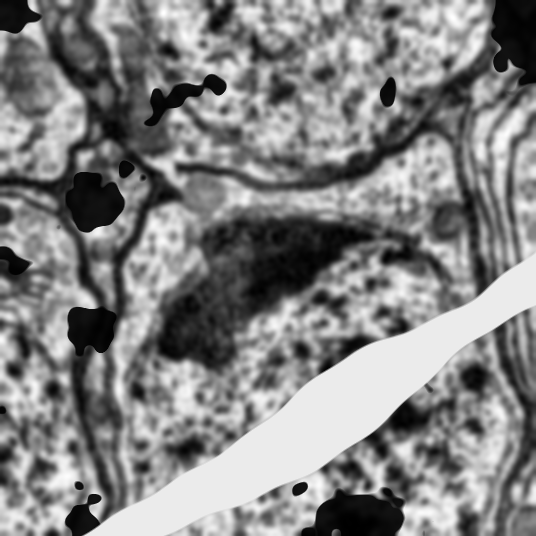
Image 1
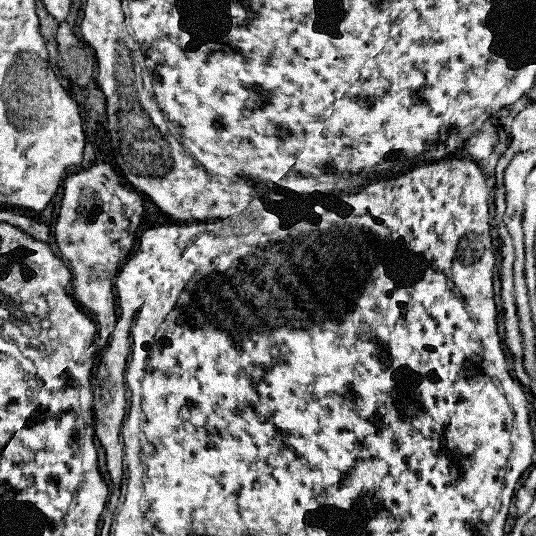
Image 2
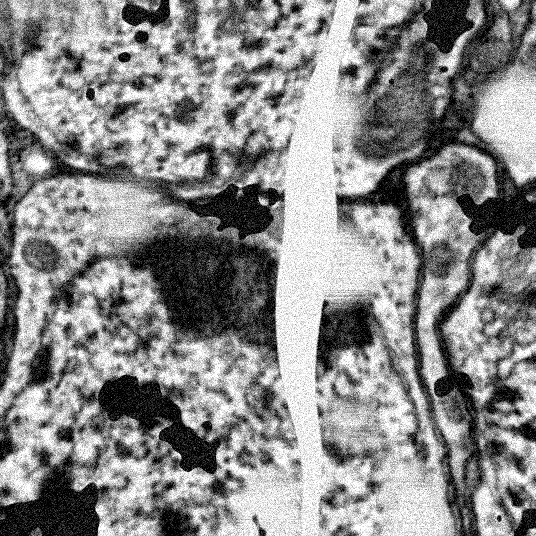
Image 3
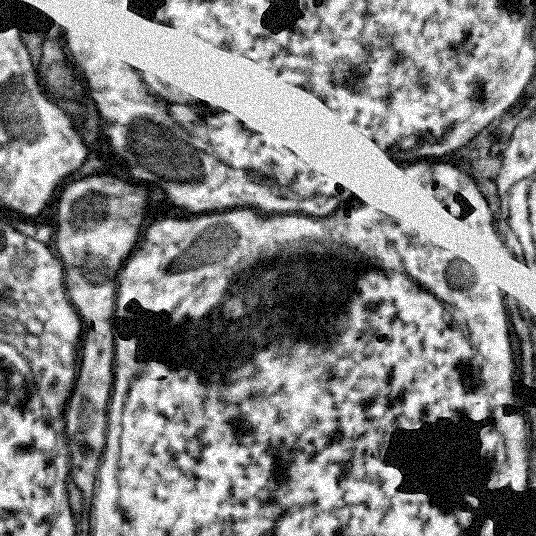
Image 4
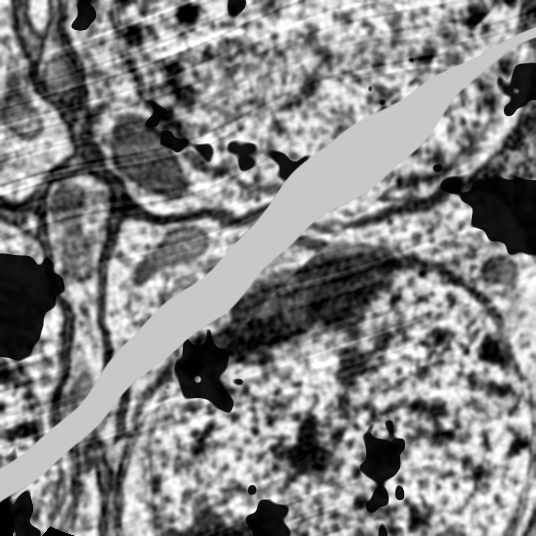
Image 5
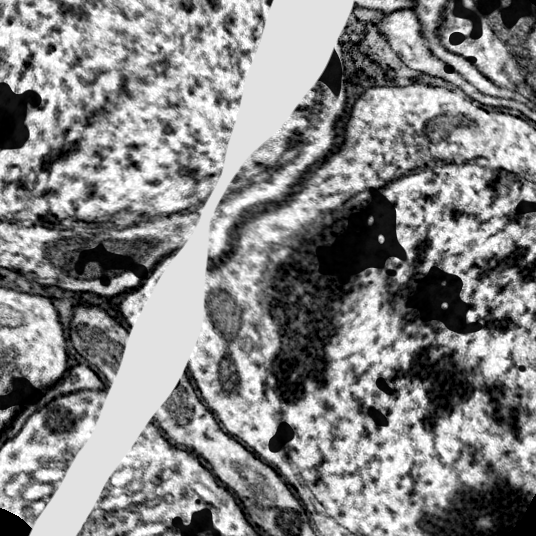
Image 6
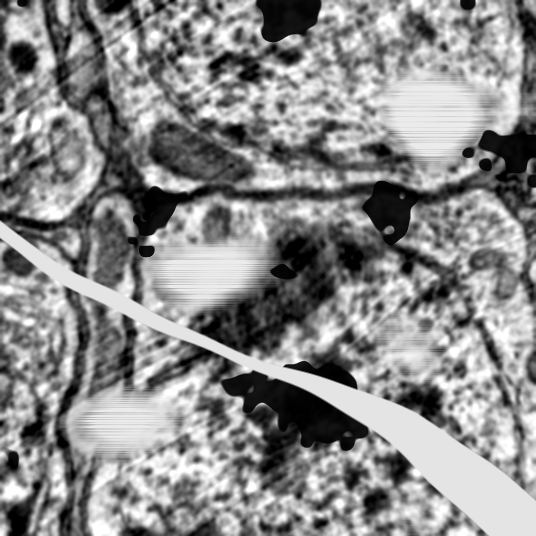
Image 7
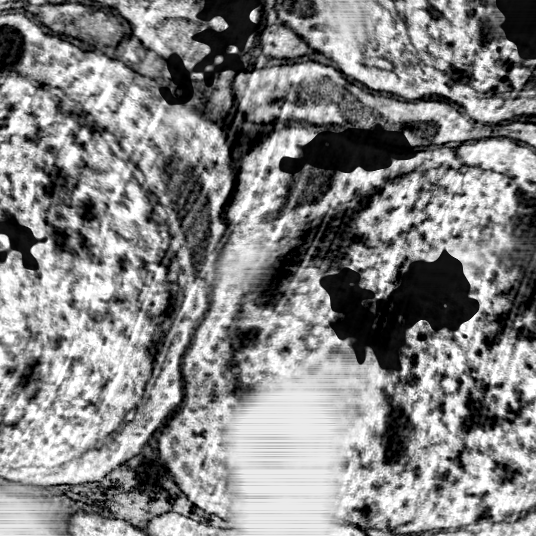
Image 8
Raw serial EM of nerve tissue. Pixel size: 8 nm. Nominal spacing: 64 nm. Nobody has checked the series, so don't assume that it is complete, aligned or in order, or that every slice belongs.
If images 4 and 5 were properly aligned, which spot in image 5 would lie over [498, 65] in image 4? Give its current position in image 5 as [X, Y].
[500, 67]

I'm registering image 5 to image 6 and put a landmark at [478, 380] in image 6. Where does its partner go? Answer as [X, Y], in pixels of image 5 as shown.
[332, 470]

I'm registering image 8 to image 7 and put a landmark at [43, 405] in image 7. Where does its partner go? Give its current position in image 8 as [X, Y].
[429, 78]

